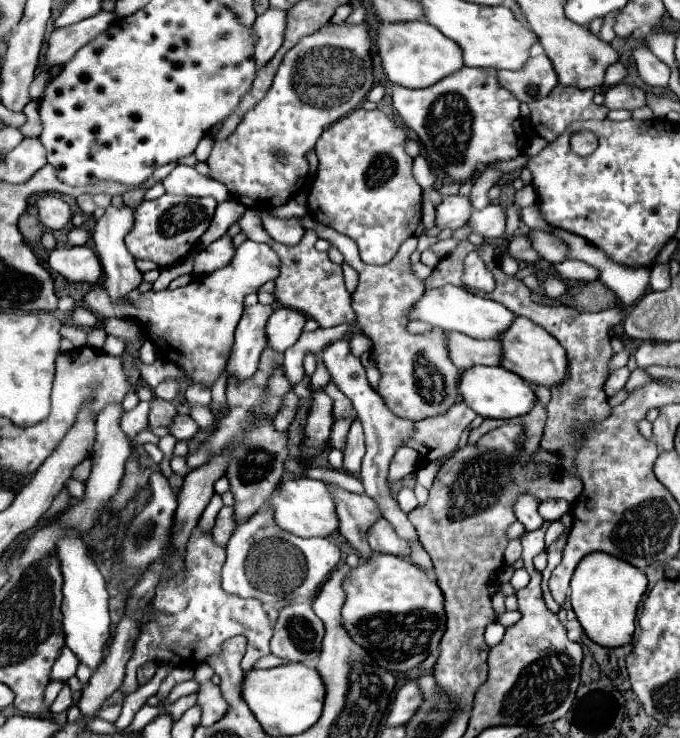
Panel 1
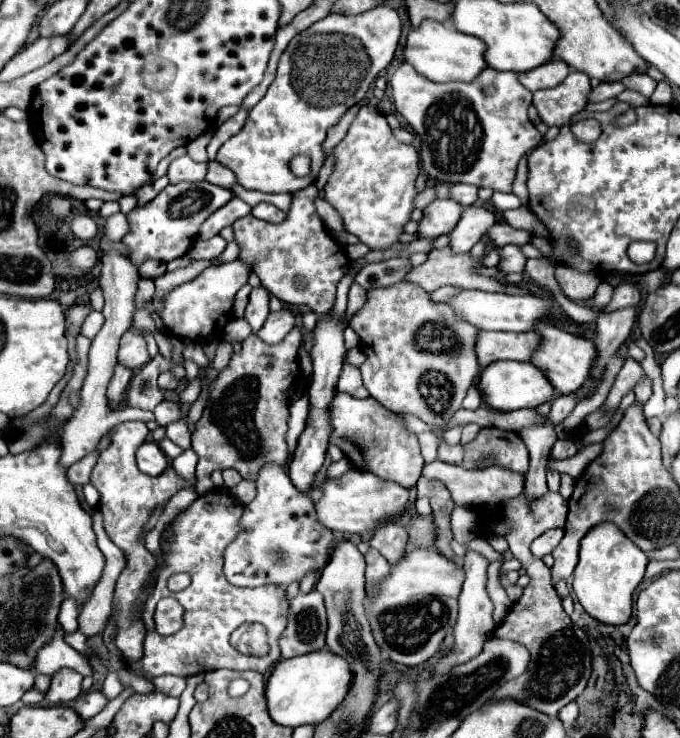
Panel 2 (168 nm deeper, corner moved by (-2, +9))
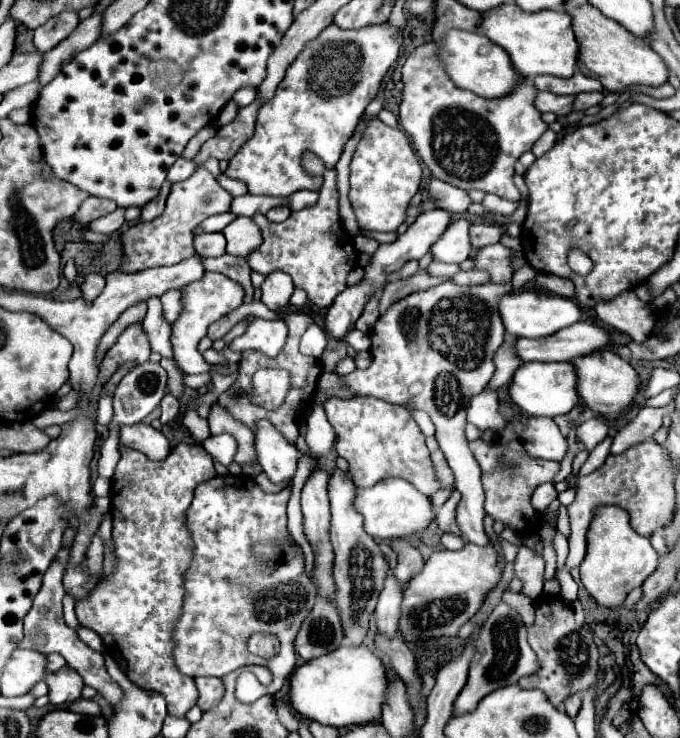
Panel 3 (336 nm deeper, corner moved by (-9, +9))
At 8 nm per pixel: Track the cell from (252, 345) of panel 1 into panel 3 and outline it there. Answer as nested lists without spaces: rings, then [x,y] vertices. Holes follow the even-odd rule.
[[[274,271],[274,275],[268,275],[262,283],[262,303],[268,305],[268,309],[278,311],[282,305],[288,305],[292,291],[294,285],[290,275],[284,271]]]

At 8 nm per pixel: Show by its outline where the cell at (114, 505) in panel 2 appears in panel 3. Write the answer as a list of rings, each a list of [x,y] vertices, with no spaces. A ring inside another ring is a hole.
[[[181,442],[171,449],[171,454],[161,462],[150,461],[146,459],[142,453],[138,451],[132,451],[132,449],[124,449],[120,447],[122,451],[122,459],[118,461],[116,465],[116,473],[114,473],[114,481],[112,481],[112,515],[114,515],[114,529],[112,529],[112,537],[116,541],[116,553],[118,553],[118,569],[114,575],[110,577],[104,577],[100,581],[100,585],[90,593],[88,599],[84,601],[76,601],[76,617],[80,621],[80,625],[84,627],[90,627],[92,631],[96,631],[102,641],[104,641],[104,647],[106,651],[116,659],[118,667],[122,669],[122,673],[126,673],[126,677],[140,689],[146,689],[146,691],[154,691],[154,693],[160,693],[164,695],[170,711],[168,715],[174,715],[174,717],[184,717],[194,705],[196,705],[196,699],[198,699],[198,691],[196,691],[196,685],[194,685],[194,679],[190,679],[188,675],[180,675],[176,663],[174,663],[174,629],[176,629],[176,623],[182,615],[182,599],[184,599],[184,591],[182,591],[182,575],[188,571],[190,567],[190,559],[194,555],[194,543],[190,543],[190,531],[186,527],[186,509],[190,507],[192,503],[192,497],[194,497],[194,489],[198,483],[206,481],[206,479],[212,479],[216,477],[216,471],[214,471],[214,463],[212,463],[212,457],[206,453],[206,449],[198,443],[185,443]]]

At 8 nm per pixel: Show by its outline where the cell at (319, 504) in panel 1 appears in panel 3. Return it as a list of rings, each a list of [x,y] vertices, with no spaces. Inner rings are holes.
[[[394,477],[382,479],[368,489],[356,489],[354,507],[364,515],[366,533],[370,533],[374,539],[406,539],[422,533],[436,519],[430,495],[416,491],[412,483]]]

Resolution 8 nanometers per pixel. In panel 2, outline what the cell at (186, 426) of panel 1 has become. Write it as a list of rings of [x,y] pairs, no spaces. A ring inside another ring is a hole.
[[[161,401],[157,407],[155,407],[155,421],[163,427],[167,427],[169,423],[175,423],[183,417],[181,413],[181,407],[179,403],[173,403],[173,401]]]

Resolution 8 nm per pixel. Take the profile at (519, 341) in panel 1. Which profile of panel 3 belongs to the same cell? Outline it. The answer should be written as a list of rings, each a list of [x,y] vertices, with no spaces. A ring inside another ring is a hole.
[[[596,351],[594,355],[574,359],[572,363],[578,371],[578,395],[586,407],[606,417],[608,421],[614,421],[634,405],[640,391],[640,377],[634,367],[628,361],[620,359],[614,351]]]

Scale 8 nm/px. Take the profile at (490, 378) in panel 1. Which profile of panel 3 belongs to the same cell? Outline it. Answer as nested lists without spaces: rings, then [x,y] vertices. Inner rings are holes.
[[[522,363],[510,383],[510,399],[532,417],[566,415],[580,405],[580,395],[576,393],[576,367],[572,367],[572,363]]]

